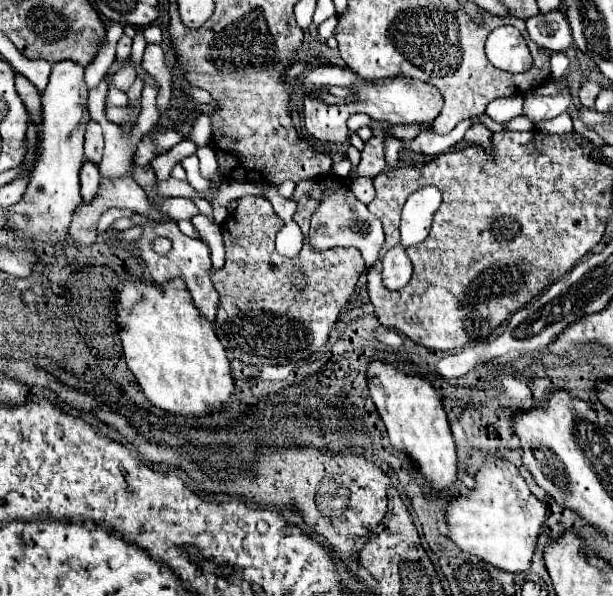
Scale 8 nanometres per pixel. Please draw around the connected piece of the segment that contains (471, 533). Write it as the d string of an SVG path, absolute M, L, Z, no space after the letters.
M489 458L477 472L475 476L475 488L469 490L467 496L455 498L449 506L447 506L447 526L451 530L451 538L455 540L455 544L467 552L473 554L481 560L485 560L487 564L503 570L503 572L527 572L531 568L531 560L535 556L537 550L537 538L541 534L541 528L545 524L545 504L539 502L527 482L519 476L515 464L503 460L503 458Z

